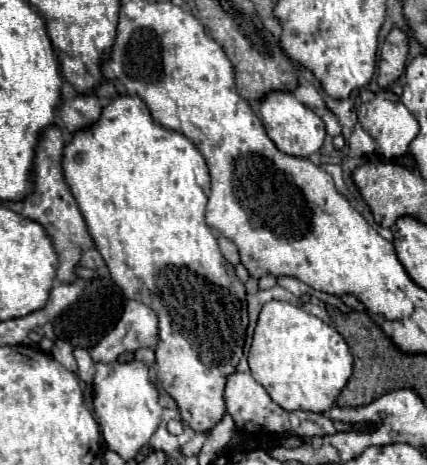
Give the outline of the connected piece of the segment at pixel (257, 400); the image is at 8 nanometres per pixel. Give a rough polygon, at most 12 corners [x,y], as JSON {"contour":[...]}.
{"contour":[[250,373],[228,375],[236,427],[300,437],[350,429],[312,411],[284,411]]}

